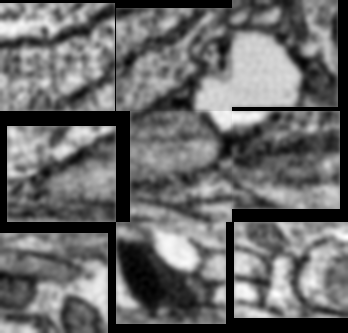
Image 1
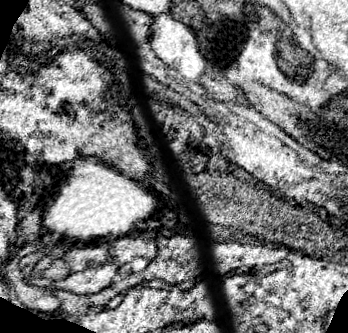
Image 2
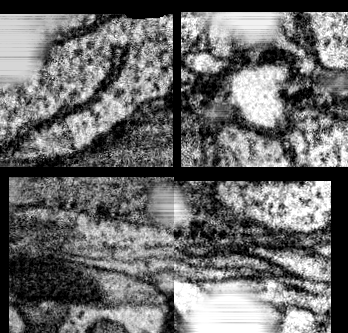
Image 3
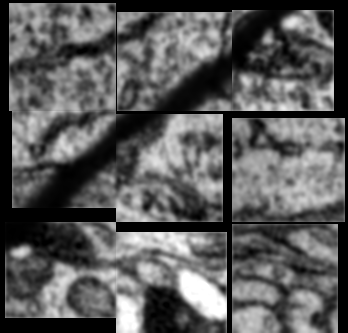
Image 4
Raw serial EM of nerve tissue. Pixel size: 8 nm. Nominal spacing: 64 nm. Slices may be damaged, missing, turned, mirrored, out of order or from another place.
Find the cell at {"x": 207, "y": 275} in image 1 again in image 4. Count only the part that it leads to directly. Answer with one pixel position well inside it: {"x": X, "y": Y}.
{"x": 249, "y": 291}

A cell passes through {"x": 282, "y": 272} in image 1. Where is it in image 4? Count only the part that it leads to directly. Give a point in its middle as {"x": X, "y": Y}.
{"x": 301, "y": 311}

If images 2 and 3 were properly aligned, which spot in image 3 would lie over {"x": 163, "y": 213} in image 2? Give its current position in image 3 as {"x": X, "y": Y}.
{"x": 204, "y": 103}

